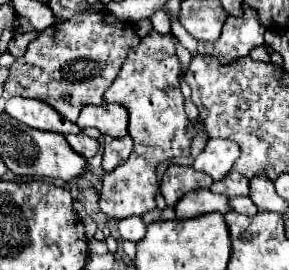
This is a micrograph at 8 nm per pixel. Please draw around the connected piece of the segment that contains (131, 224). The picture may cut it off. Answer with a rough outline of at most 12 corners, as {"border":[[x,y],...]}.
{"border":[[139,216],[119,222],[123,240],[139,242],[145,236],[145,224]]}

